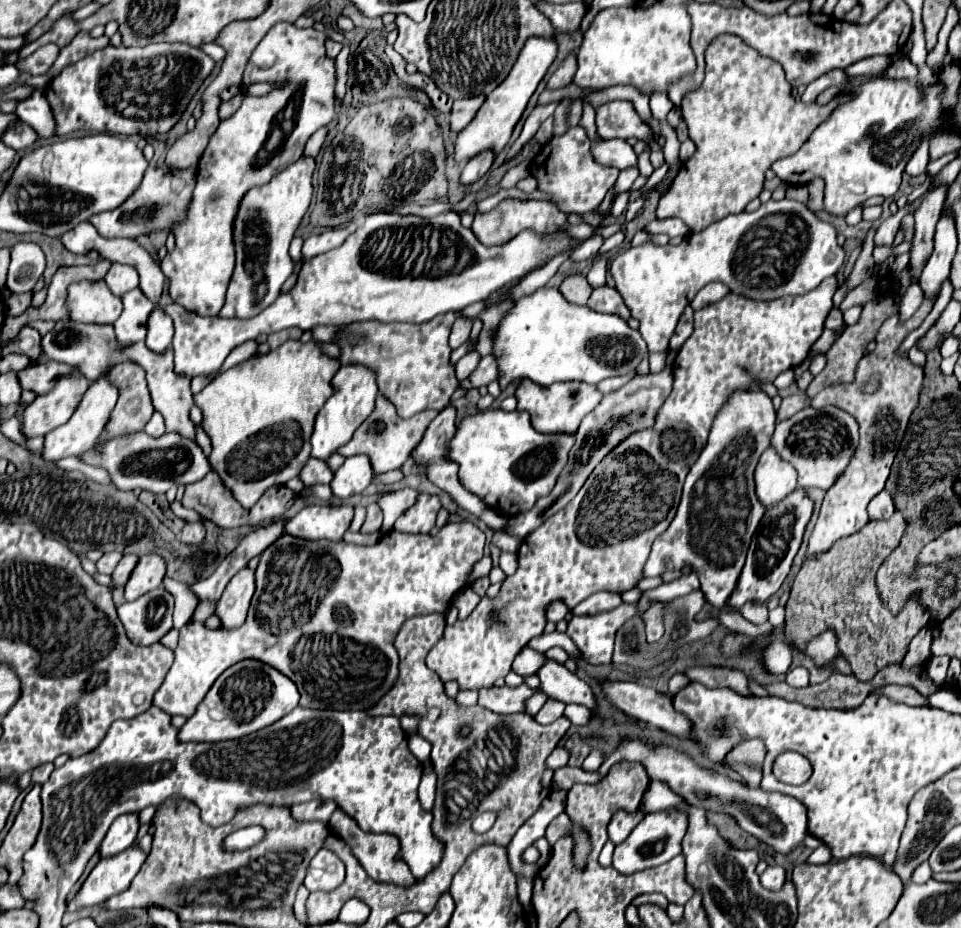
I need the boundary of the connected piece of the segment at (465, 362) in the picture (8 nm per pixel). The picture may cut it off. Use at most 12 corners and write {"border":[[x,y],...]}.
{"border":[[470,352],[456,364],[456,378],[464,380],[478,366],[478,352]]}

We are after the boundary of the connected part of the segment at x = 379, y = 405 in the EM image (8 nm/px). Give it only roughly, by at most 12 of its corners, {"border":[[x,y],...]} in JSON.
{"border":[[380,394],[346,458],[366,454],[374,476],[398,470],[436,410],[404,420]]}

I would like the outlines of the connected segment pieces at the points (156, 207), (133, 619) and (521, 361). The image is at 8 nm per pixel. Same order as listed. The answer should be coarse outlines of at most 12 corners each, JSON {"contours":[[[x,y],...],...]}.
{"contours":[[[148,168],[116,210],[90,218],[106,238],[172,228],[186,214],[196,168]],[[156,588],[118,606],[126,634],[150,646],[172,628],[174,598]],[[548,286],[494,330],[502,390],[598,384],[648,348],[622,318]]]}

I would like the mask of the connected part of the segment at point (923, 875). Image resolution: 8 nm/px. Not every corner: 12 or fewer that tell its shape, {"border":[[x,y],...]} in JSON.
{"border":[[928,862],[914,870],[910,882],[924,884],[932,872]]}

